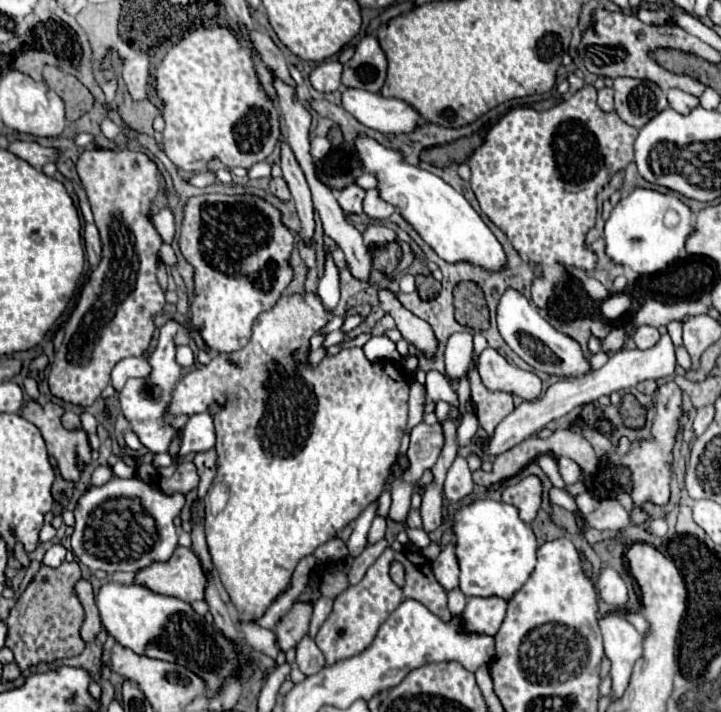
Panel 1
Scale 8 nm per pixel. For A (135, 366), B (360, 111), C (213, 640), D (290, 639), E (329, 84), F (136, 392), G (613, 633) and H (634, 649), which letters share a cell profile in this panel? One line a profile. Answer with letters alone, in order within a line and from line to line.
A
B
C
D
E
F
G H

